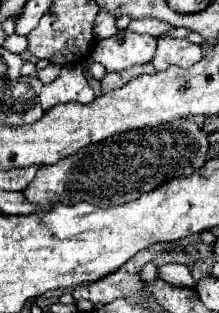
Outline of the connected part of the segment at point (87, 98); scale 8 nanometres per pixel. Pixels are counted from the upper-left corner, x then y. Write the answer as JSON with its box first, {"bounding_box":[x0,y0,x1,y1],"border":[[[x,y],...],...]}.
{"bounding_box":[40,65,96,111],"border":[[[64,65],[60,71],[60,77],[54,79],[52,83],[42,85],[40,89],[40,105],[44,111],[48,111],[50,107],[64,103],[64,101],[78,101],[78,103],[90,103],[94,101],[96,93],[94,89],[88,85],[84,73],[82,73],[82,65]]]}

